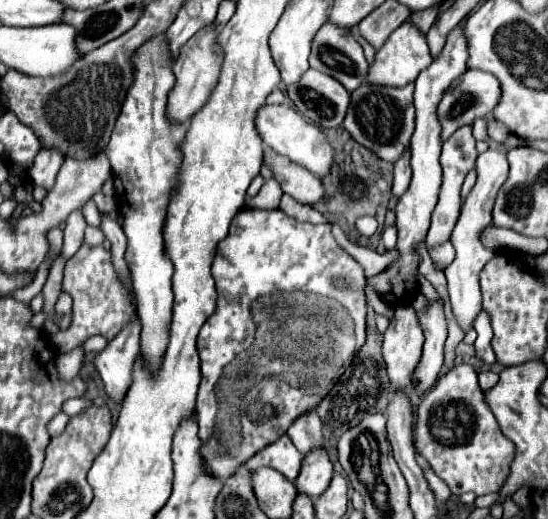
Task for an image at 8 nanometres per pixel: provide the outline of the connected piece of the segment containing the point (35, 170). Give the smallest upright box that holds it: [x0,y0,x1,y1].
[29,148,63,190]

